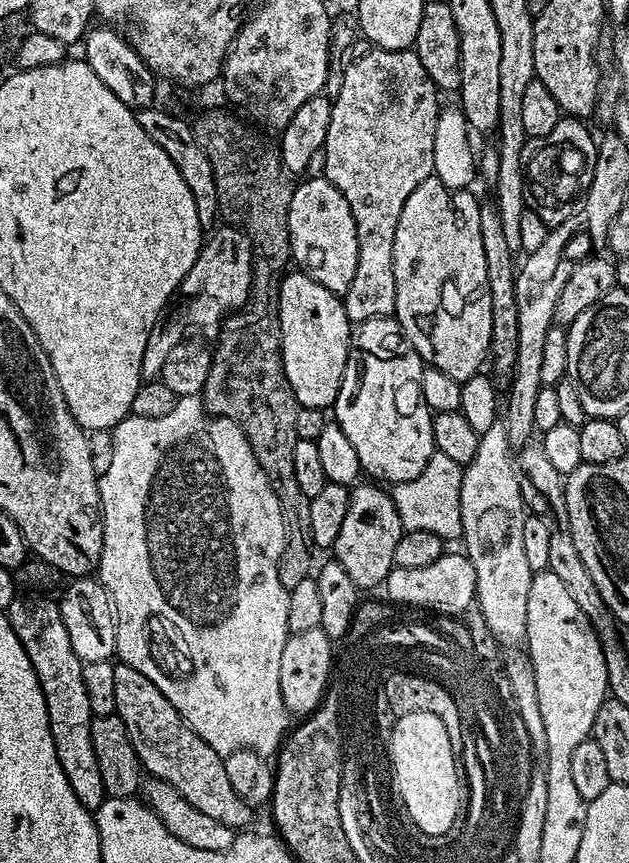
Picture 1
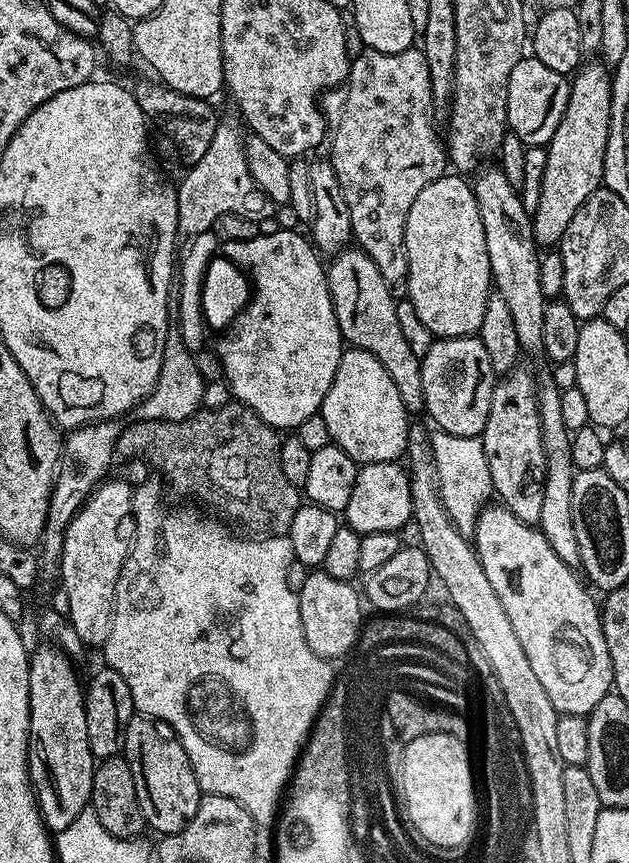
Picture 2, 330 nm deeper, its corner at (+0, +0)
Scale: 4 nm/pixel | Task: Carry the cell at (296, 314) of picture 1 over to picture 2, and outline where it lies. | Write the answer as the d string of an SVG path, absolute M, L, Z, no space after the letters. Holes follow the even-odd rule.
M283 230L271 235L253 235L253 240L224 240L222 244L223 255L233 261L243 270L250 270L251 287L254 291L251 293L251 299L245 306L244 311L237 316L231 327L223 333L224 341L220 344L220 364L224 367L224 380L228 383L228 388L232 391L231 399L233 401L244 404L250 410L254 410L254 414L258 414L258 418L262 418L262 422L266 422L271 428L277 430L295 430L302 422L306 422L306 418L317 415L320 407L324 405L326 394L330 390L330 382L334 382L334 374L338 370L338 362L342 358L342 354L346 351L346 343L344 337L340 335L339 324L335 318L335 308L331 302L331 294L328 289L327 271L325 261L322 259L321 253L317 252L311 239L307 235L299 236L299 231Z

